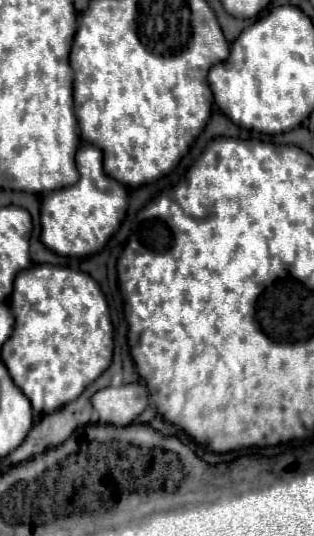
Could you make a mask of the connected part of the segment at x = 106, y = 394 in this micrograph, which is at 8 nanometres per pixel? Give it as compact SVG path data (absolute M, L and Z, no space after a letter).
M129 383L121 387L105 387L97 391L91 401L101 423L125 427L145 411L149 393L145 383Z

